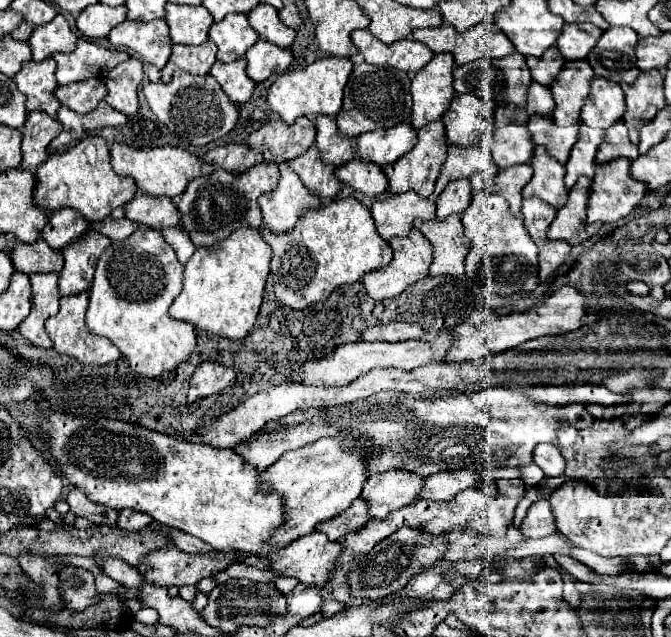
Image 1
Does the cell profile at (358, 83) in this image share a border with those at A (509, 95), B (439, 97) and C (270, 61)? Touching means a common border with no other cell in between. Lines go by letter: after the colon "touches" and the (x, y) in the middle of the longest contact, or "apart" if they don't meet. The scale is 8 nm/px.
A: apart
B: touches (411, 99)
C: apart

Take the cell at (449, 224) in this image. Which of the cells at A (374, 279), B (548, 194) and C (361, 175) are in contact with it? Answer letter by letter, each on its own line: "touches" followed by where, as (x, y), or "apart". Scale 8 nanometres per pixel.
A: touches (429, 243)
B: apart
C: apart

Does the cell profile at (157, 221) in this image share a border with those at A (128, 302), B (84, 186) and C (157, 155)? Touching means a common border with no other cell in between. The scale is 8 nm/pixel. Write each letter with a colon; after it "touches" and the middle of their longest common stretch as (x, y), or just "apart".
A: touches (150, 227)
B: touches (130, 199)
C: touches (155, 196)

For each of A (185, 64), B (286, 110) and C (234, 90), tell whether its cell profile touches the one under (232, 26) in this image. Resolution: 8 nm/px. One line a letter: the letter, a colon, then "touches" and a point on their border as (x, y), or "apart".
A: touches (216, 48)
B: apart
C: touches (230, 61)

